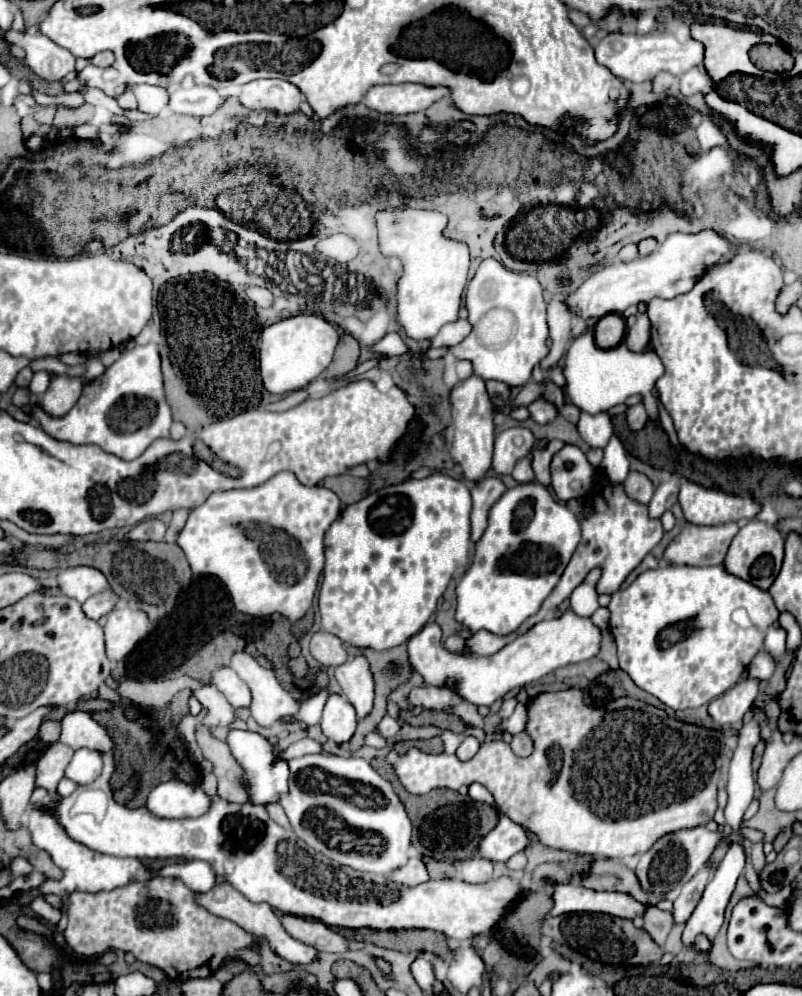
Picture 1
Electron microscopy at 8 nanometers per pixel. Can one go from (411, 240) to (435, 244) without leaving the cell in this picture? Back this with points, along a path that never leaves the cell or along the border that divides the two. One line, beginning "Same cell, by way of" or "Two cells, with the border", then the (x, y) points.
Same cell, by way of (423, 241)

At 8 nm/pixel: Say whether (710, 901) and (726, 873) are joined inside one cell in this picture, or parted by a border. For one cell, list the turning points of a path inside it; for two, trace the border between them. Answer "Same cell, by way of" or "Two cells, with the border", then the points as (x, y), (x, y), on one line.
Same cell, by way of (722, 887)

